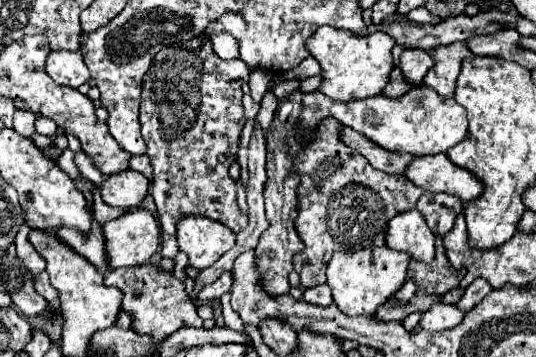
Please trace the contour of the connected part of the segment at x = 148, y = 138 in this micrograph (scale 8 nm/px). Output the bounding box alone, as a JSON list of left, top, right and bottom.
[139,37,251,239]

